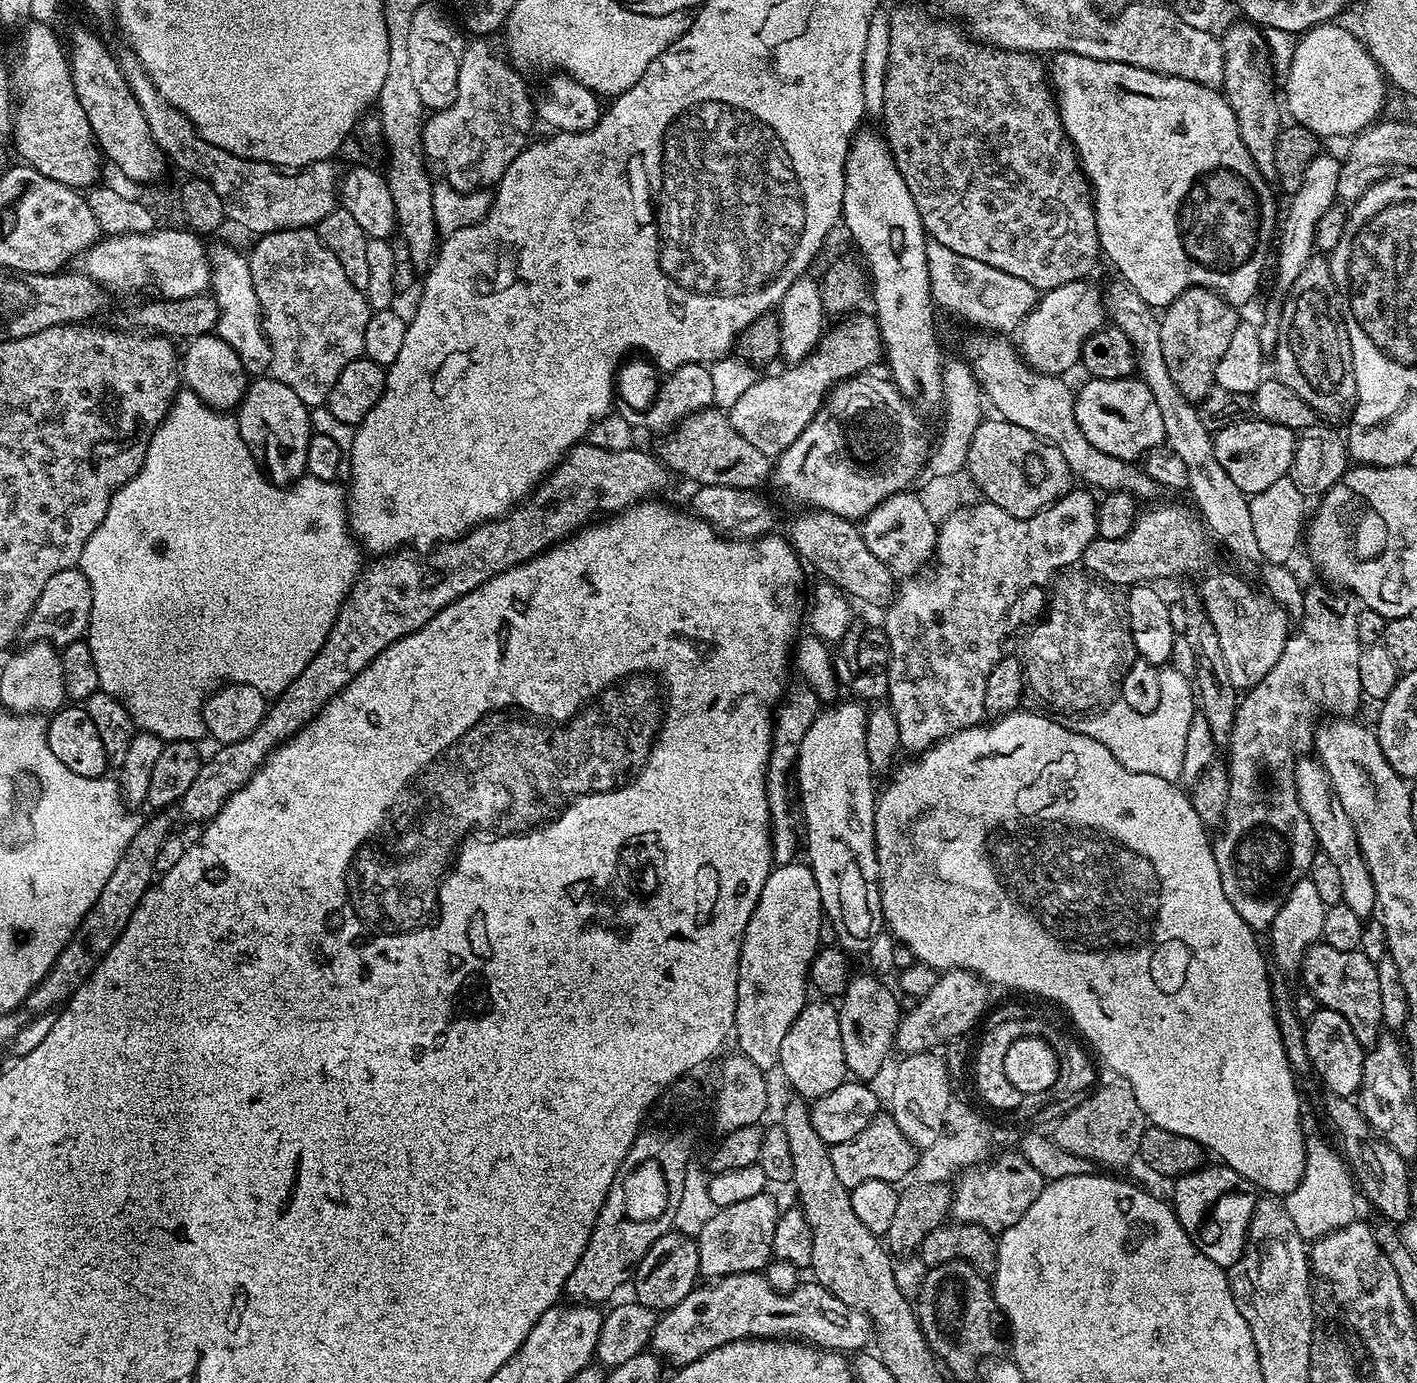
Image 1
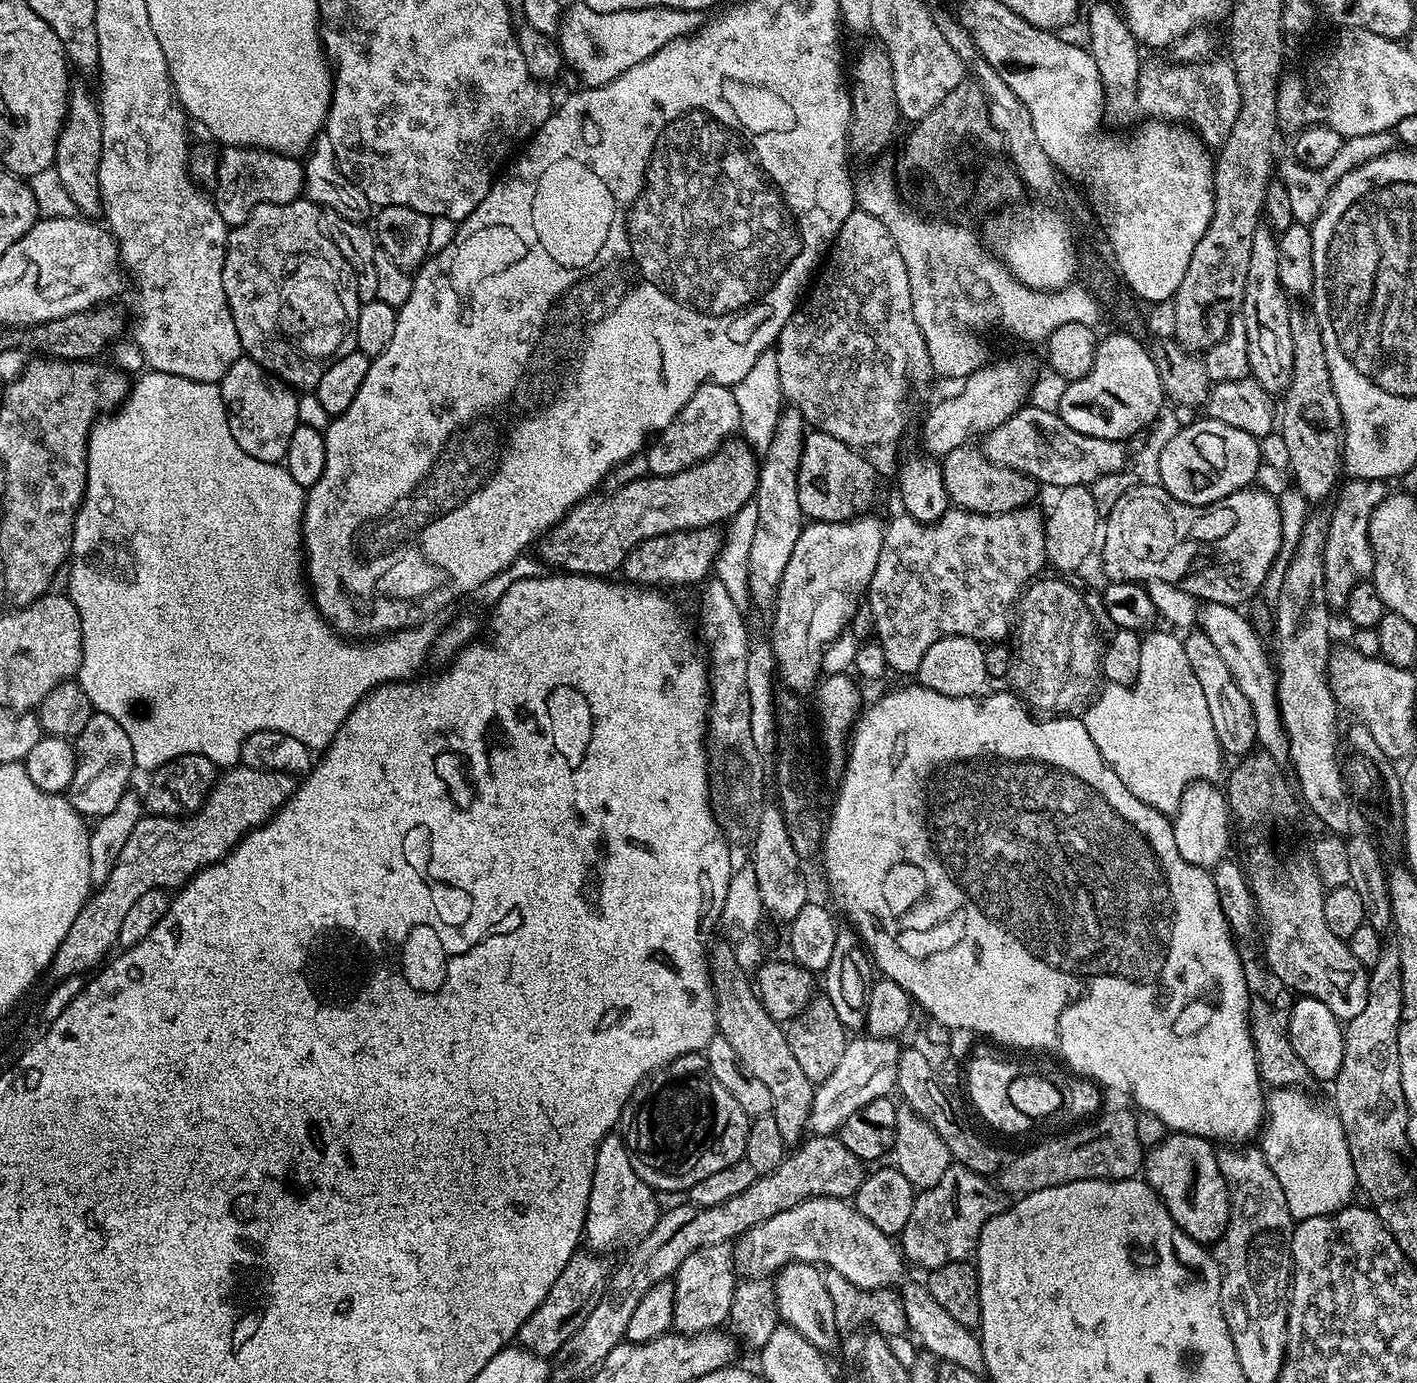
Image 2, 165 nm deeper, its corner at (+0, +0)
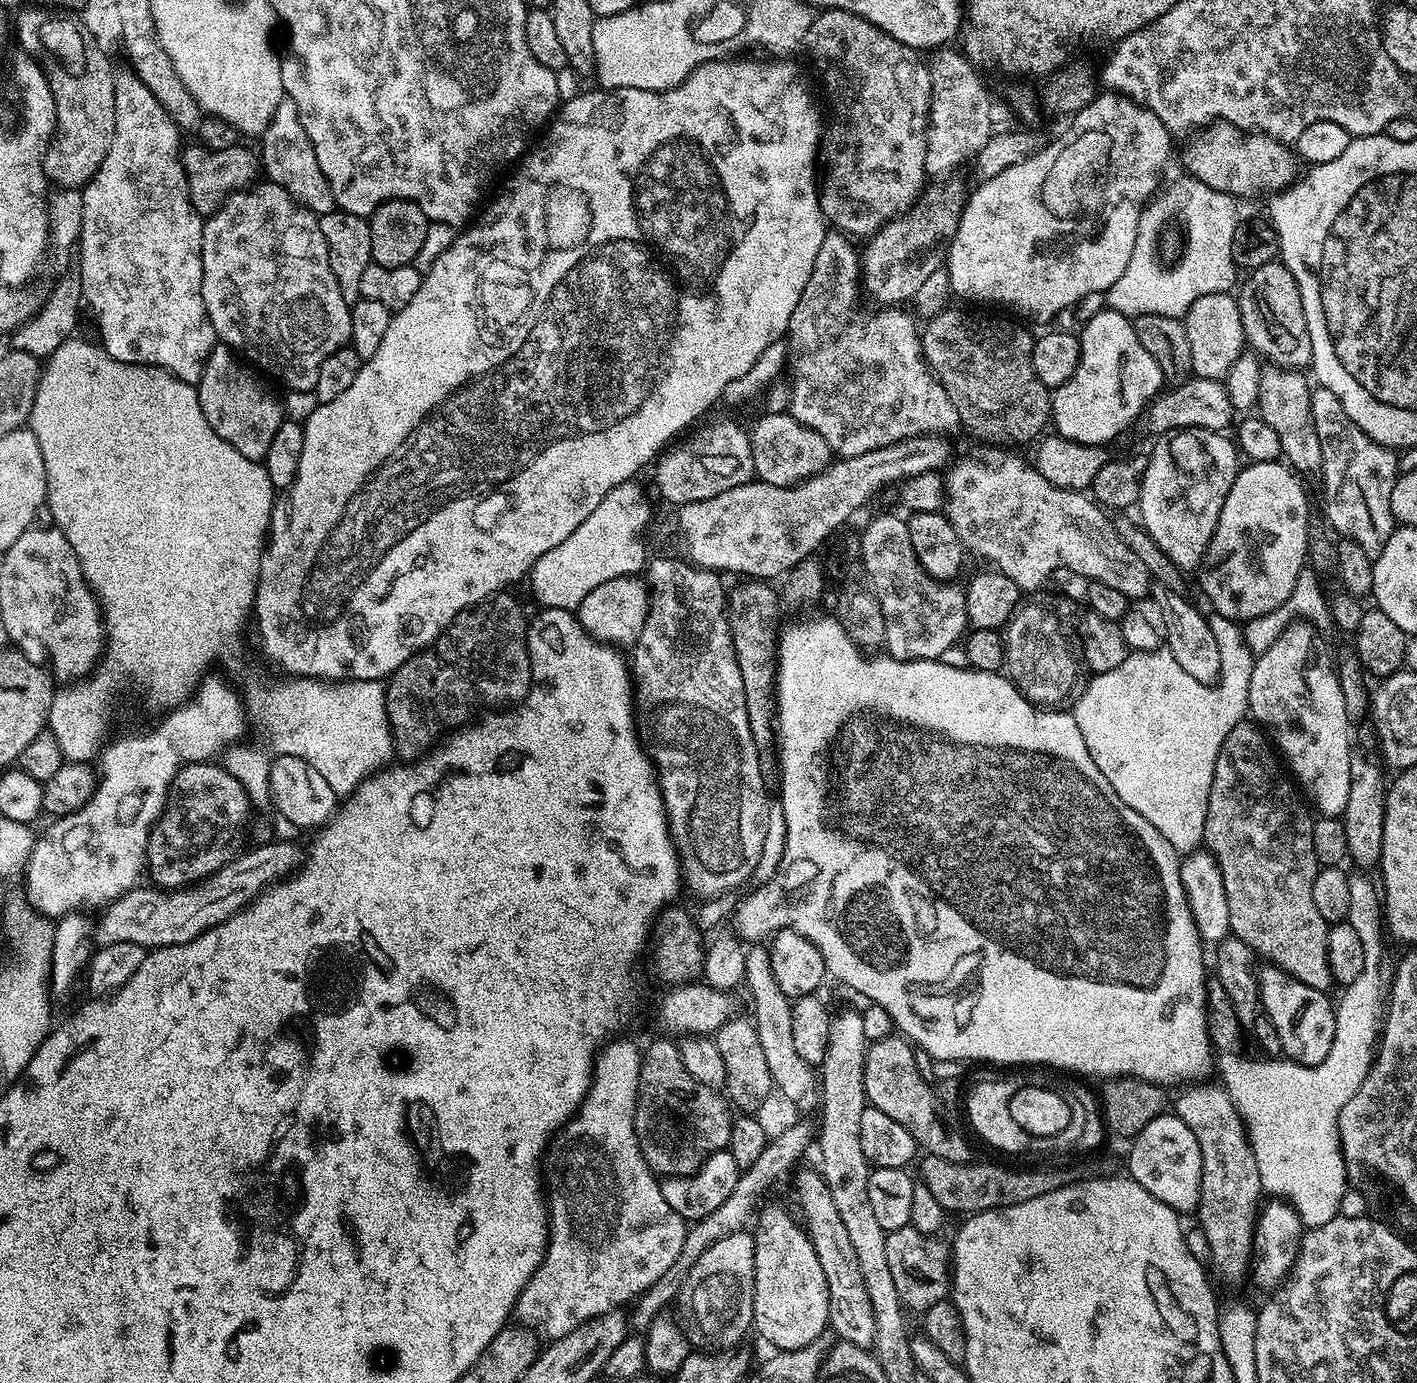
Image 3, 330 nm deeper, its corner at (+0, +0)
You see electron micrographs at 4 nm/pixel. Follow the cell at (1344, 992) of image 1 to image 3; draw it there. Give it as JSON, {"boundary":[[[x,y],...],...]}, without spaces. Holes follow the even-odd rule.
{"boundary":[[[1241,722],[1226,734],[1214,762],[1202,844],[1220,867],[1226,906],[1230,906],[1231,935],[1252,948],[1257,957],[1265,956],[1269,965],[1281,968],[1306,986],[1327,993],[1328,987],[1334,984],[1328,965],[1330,925],[1314,906],[1312,887],[1318,871],[1312,837],[1314,816],[1309,805],[1298,795],[1293,781],[1280,773],[1263,735],[1265,733],[1252,722]]]}

